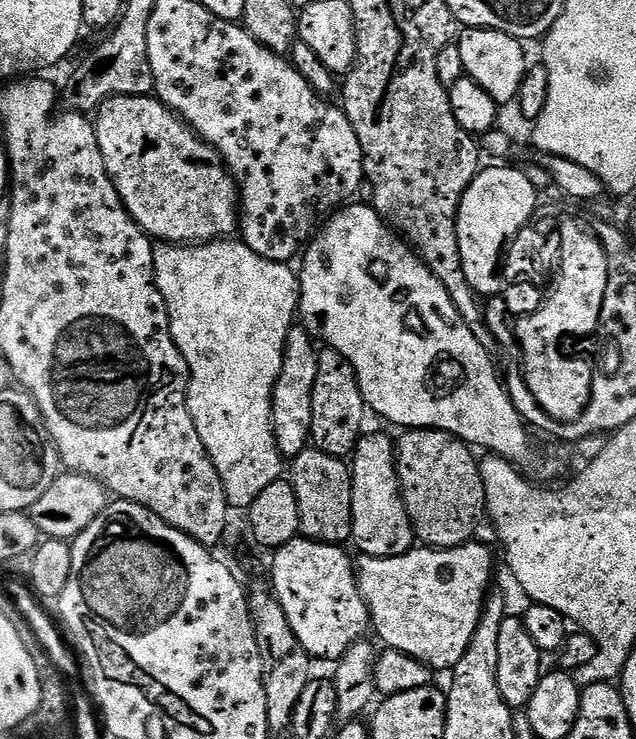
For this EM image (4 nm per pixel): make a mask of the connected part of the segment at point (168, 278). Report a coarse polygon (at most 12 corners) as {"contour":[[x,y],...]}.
{"contour":[[160,242],[188,409],[233,509],[286,468],[272,391],[300,282]]}

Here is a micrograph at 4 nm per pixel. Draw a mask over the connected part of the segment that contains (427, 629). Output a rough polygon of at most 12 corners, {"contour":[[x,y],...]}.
{"contour":[[486,545],[361,555],[384,648],[437,673],[474,638]]}

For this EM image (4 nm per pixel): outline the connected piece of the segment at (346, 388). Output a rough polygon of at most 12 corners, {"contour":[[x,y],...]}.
{"contour":[[324,346],[311,443],[351,457],[366,405],[354,366]]}

